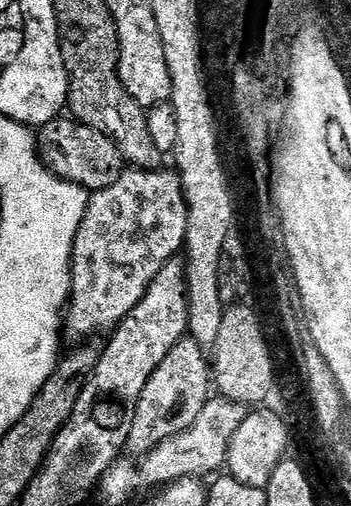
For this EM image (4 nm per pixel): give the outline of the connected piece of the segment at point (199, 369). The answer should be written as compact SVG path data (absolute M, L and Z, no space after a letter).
M185 338L172 347L166 358L162 358L158 370L150 374L136 403L126 445L129 453L149 452L154 445L185 432L194 422L194 418L202 414L202 406L206 406L210 399L210 360L207 355L204 357L204 354L205 347L194 339Z

